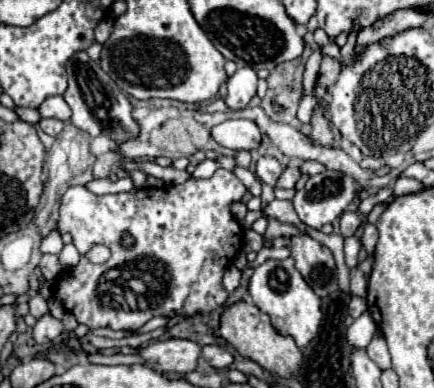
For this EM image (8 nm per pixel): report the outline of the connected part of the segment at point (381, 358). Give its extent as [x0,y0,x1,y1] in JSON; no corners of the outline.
[366,333,392,369]

